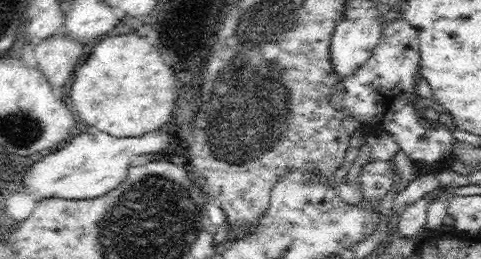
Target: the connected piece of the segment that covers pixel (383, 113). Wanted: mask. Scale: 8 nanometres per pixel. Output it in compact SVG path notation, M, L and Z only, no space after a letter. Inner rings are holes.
M398 16L397 19L395 22L384 21L382 36L373 56L358 73L338 84L335 99L346 109L346 114L354 114L359 121L372 118L372 128L375 128L376 133L392 133L400 150L403 150L423 173L432 172L439 158L449 156L451 142L455 139L451 130L439 130L435 125L430 127L421 121L421 114L412 104L412 99L417 96L414 91L414 77L420 69L419 36L407 18Z

